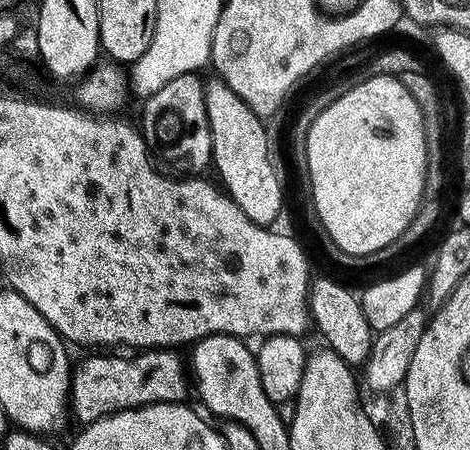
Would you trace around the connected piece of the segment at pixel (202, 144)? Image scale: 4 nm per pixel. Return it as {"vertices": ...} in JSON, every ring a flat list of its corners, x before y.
{"vertices":[[192,72,180,75,167,82,162,90,157,90,155,94,146,97,143,101,141,110,141,120,139,119,139,127,142,135,148,145,153,146,157,140,155,132,155,117,161,116,167,112,178,112,181,120,191,127,197,128,194,132,185,132,177,140,177,142,167,149,163,156,174,168,181,171,178,173,185,174,201,174,206,167,210,167,213,158,213,140,209,137,209,130,206,127,205,119,205,89,202,81,197,81,198,77]]}

